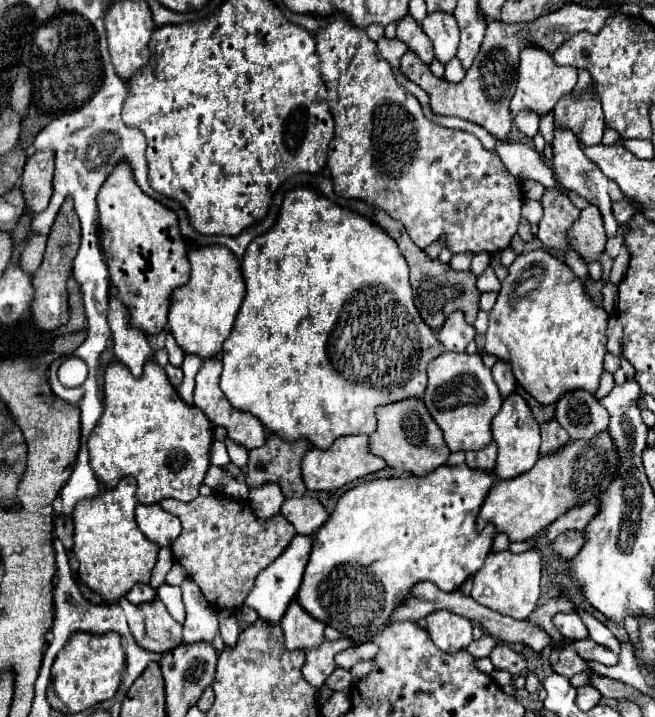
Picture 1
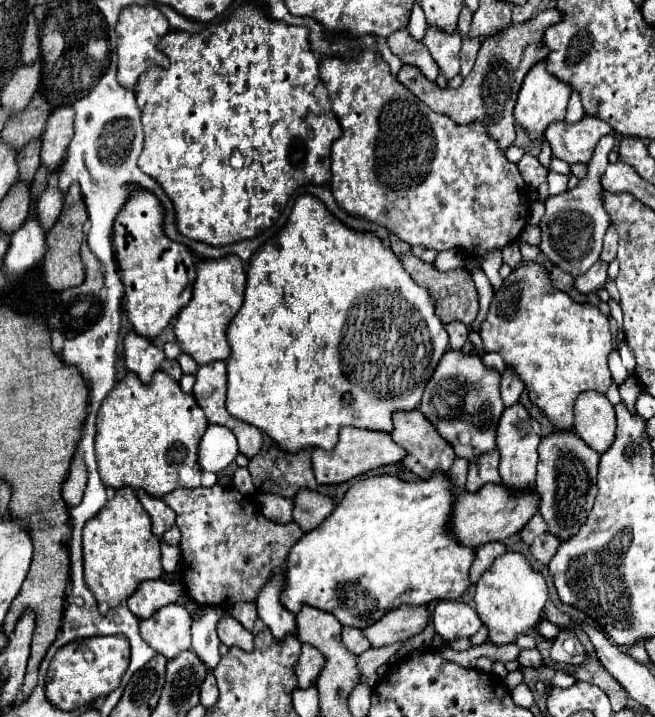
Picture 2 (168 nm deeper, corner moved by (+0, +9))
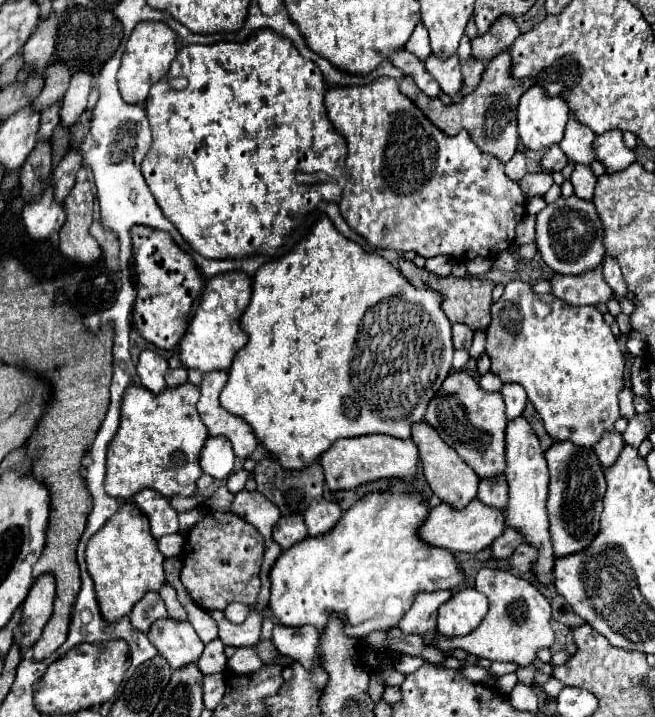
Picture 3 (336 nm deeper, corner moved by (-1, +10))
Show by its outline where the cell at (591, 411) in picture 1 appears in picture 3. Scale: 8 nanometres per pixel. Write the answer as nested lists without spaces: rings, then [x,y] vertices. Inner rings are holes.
[[[612,430],[612,432],[604,432],[604,436],[596,442],[594,446],[594,452],[600,460],[600,464],[606,468],[608,464],[616,462],[616,456],[620,456],[620,448],[624,446],[624,440],[622,440],[622,434]]]

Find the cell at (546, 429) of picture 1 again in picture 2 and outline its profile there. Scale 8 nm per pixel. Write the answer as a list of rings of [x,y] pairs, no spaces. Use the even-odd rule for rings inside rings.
[[[557,431],[541,439],[535,493],[539,497],[539,513],[547,521],[549,535],[567,541],[575,533],[579,533],[581,525],[587,521],[595,505],[597,467],[599,467],[599,453],[595,453],[589,445],[585,445],[573,431]]]

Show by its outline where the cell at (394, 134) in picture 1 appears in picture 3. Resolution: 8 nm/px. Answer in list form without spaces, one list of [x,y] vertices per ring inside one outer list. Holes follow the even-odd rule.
[[[380,76],[376,80],[372,80],[370,84],[364,84],[364,86],[336,86],[336,88],[328,88],[326,90],[326,98],[324,98],[324,104],[328,108],[328,116],[334,124],[334,128],[346,138],[348,142],[348,156],[346,156],[346,162],[344,162],[344,174],[346,174],[346,186],[344,186],[344,192],[342,192],[342,198],[340,198],[340,212],[344,216],[344,220],[348,222],[348,226],[358,232],[360,236],[364,236],[372,246],[376,248],[392,248],[396,252],[408,252],[408,250],[416,250],[416,254],[424,256],[424,258],[430,258],[430,256],[438,256],[438,254],[444,254],[444,256],[450,256],[458,262],[468,262],[476,256],[482,256],[482,258],[496,258],[500,252],[504,252],[512,240],[514,240],[514,230],[518,226],[520,220],[524,220],[526,216],[526,196],[524,192],[520,190],[518,182],[510,180],[506,174],[504,174],[504,164],[492,156],[492,154],[484,154],[470,138],[470,134],[466,130],[458,132],[456,136],[448,136],[444,132],[440,132],[440,128],[436,128],[428,116],[408,98],[404,96],[400,90],[398,90],[398,80],[394,78],[388,78],[388,76]]]

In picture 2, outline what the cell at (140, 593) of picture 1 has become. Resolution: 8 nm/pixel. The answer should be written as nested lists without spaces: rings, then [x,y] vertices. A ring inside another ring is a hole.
[[[161,579],[157,581],[143,581],[137,591],[127,599],[127,607],[137,619],[147,619],[155,609],[161,609],[163,605],[169,605],[177,601],[177,597],[183,595],[183,585],[169,585]]]

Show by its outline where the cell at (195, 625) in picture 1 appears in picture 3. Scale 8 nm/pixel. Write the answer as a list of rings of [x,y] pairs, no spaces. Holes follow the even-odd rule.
[[[220,638],[206,644],[202,656],[198,658],[198,668],[202,674],[218,674],[226,670],[226,656],[224,656],[224,644]]]

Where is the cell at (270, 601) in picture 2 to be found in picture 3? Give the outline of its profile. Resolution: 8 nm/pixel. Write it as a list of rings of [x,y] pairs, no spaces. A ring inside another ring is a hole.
[[[274,624],[272,642],[276,644],[278,652],[284,656],[294,658],[296,662],[312,668],[318,662],[318,630],[312,626],[290,628],[284,624]]]

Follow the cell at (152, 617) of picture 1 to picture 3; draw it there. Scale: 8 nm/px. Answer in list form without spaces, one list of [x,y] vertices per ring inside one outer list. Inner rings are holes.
[[[176,618],[156,620],[148,630],[148,640],[158,648],[158,652],[174,670],[196,662],[204,650],[204,642],[198,638],[190,622]]]

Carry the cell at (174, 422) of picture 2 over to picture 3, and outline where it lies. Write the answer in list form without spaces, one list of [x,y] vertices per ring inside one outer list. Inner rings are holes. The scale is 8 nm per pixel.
[[[184,382],[176,388],[166,388],[160,394],[148,392],[144,386],[132,384],[126,388],[120,404],[120,426],[108,446],[106,456],[106,492],[112,498],[132,498],[142,488],[150,488],[170,498],[174,494],[188,496],[196,492],[196,480],[202,476],[200,468],[200,450],[208,438],[208,430],[196,412],[196,400],[200,392],[198,386]]]

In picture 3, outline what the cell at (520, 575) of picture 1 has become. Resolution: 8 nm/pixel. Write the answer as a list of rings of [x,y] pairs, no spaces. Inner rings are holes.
[[[482,568],[476,576],[474,588],[480,594],[484,594],[490,602],[482,624],[464,638],[444,638],[438,634],[436,648],[446,652],[452,648],[462,648],[480,658],[528,666],[536,658],[538,648],[552,646],[554,630],[550,628],[550,602],[544,594],[538,592],[538,588],[532,582],[516,578],[506,570]]]

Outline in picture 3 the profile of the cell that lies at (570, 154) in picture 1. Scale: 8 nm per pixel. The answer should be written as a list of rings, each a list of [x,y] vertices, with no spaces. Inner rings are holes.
[[[606,256],[602,260],[602,270],[604,270],[604,280],[614,290],[614,294],[624,296],[628,290],[626,290],[626,284],[624,284],[624,278],[622,278],[622,272],[620,272],[620,266],[618,266],[616,258]]]

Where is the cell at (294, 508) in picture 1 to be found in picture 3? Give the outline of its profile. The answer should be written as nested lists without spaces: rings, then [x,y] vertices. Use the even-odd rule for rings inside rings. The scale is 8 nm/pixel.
[[[318,500],[312,502],[304,512],[304,522],[310,536],[324,534],[334,528],[334,524],[340,520],[342,508],[336,502],[330,500]]]

